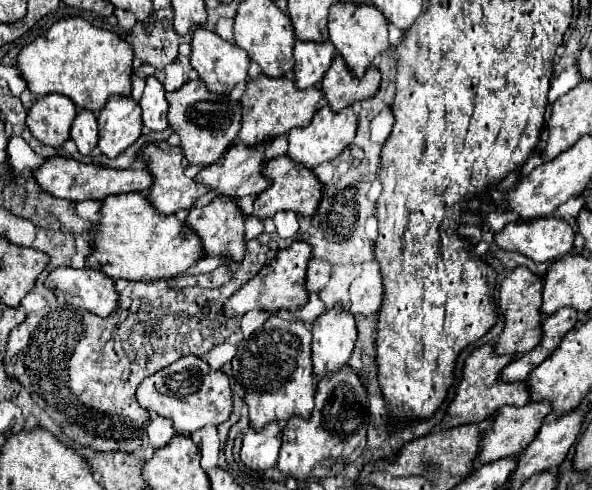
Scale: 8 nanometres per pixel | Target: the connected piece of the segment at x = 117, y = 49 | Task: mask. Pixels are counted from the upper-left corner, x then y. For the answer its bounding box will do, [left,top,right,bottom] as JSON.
[16,18,132,114]

